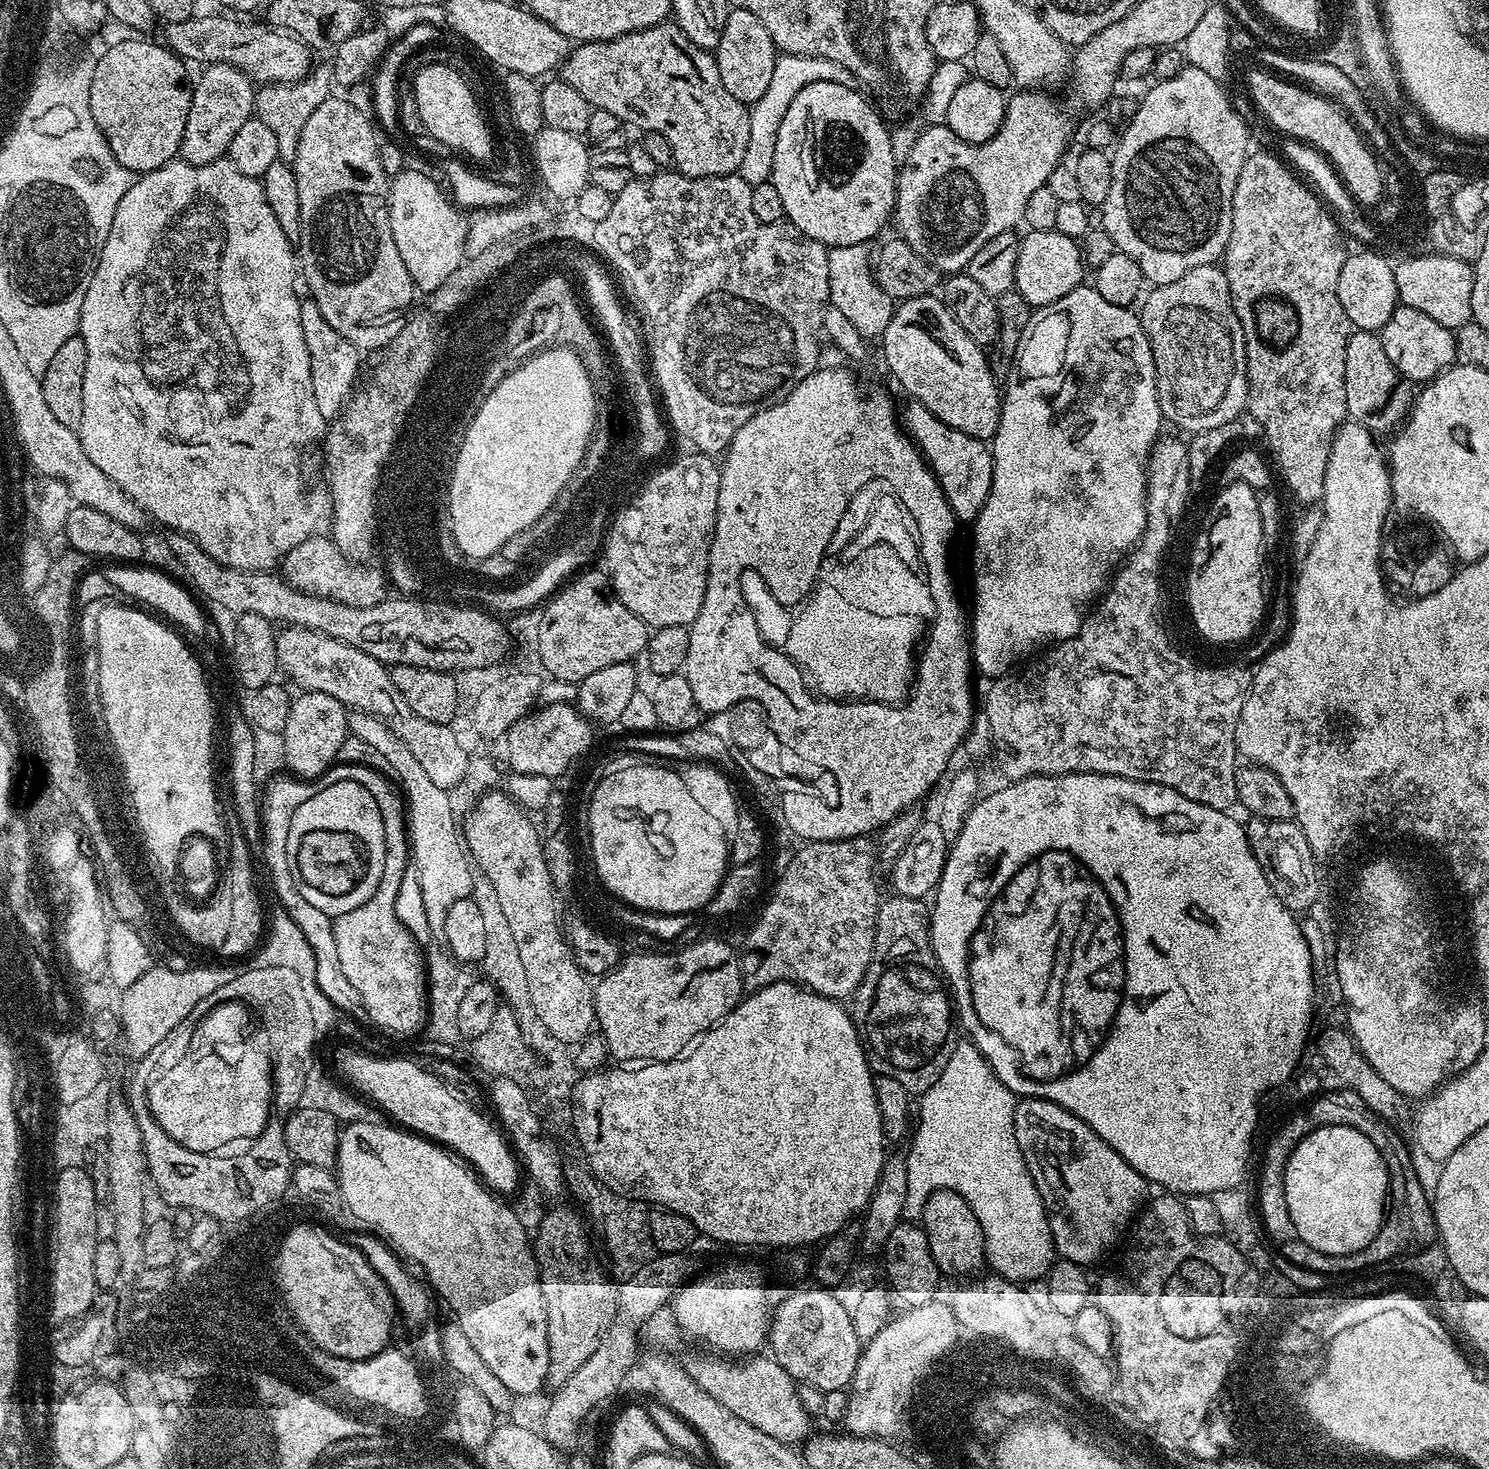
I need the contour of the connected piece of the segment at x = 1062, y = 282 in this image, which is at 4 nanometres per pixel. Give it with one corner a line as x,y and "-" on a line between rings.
1055,230
1050,232
1029,231
1020,242
1018,262
1016,263
1015,291
1026,298
1033,309
1058,302
1058,298
1066,298
1070,290
1081,287
1080,280
1086,273
1083,256
1080,255
1080,245
1073,237

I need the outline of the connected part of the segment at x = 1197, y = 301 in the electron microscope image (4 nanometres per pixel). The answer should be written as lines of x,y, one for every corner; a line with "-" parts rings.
1194,266
1194,270
1182,274
1178,282
1158,284
1151,291
1143,297
1144,309
1139,309
1138,315
1154,354
1161,417
1167,423
1169,420
1185,428
1188,434
1214,430
1214,426
1238,418
1248,407
1248,363
1244,328
1236,319
1223,267

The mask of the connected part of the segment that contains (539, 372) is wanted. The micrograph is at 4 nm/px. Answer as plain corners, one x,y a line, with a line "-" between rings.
548,346
543,350
529,356
519,366
513,367
507,375
501,377
497,384
491,387
482,402
482,406
477,408
476,416
469,422
465,431
464,440
461,442
460,449
456,452
456,461
453,463
454,483
447,490
447,523
452,529
452,536
455,543
458,543
463,553
469,552
479,558
491,557
497,550
502,550
508,540
515,539
512,531
515,528
524,528
528,520
532,521
548,508
548,500
556,496
556,488
564,484
564,476
572,472
572,464
584,452
584,440
588,440
588,428
592,428
592,398
597,395
594,381
588,376
586,366
581,362
580,355
572,351
567,346

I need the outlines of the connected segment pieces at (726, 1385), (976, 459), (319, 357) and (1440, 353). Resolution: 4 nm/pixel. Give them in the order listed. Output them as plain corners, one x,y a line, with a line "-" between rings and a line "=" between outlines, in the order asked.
704,1354
697,1360
687,1361
686,1367
690,1378
698,1386
710,1394
730,1414
742,1418
742,1422
750,1422
754,1430
762,1430
762,1434
770,1434
778,1442
789,1446
799,1445
810,1436
808,1424
810,1418
806,1410
802,1410
802,1402
798,1402
798,1385
778,1362
768,1354
752,1354
747,1358
725,1358
720,1354
=
909,399
907,403
908,405
902,408
904,431
919,448
920,453
924,456
924,461
931,468
932,473
936,475
936,481
942,486
942,490
946,494
946,502
950,502
952,513
955,514
957,521
976,521
982,506
986,506
986,498
990,494
990,486
992,485
991,447
985,441
974,438
970,434
962,434
962,430
954,430
954,426
946,426
946,422
942,422
937,416
932,416
930,410
926,410
926,406
922,406
922,402
=
301,299
300,317
302,338
306,338
306,350
310,350
310,378
314,382
314,402
318,402
318,410
322,413
324,421
331,422
339,416
353,394
354,385
361,375
360,357
362,356
355,345
342,334
338,334
338,331
322,318
322,311
318,310
312,299
=
1405,304
1396,307
1394,314
1390,314
1390,322
1386,322
1378,335
1382,346
1386,346
1390,362
1394,362
1396,369
1408,382
1433,380
1444,369
1451,368
1457,359
1455,331
1442,326
1442,322
1434,322
1434,318
1422,314
1422,310
1414,310

